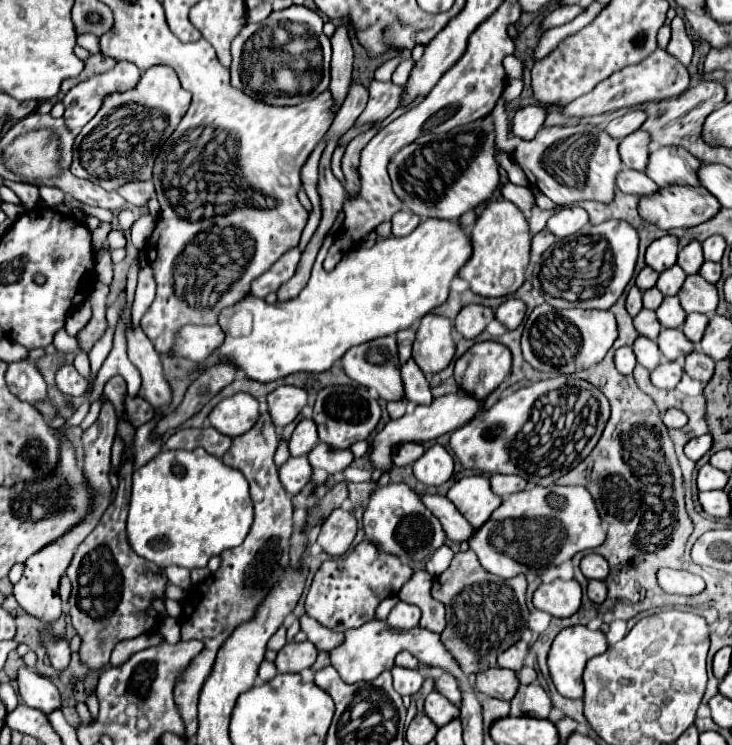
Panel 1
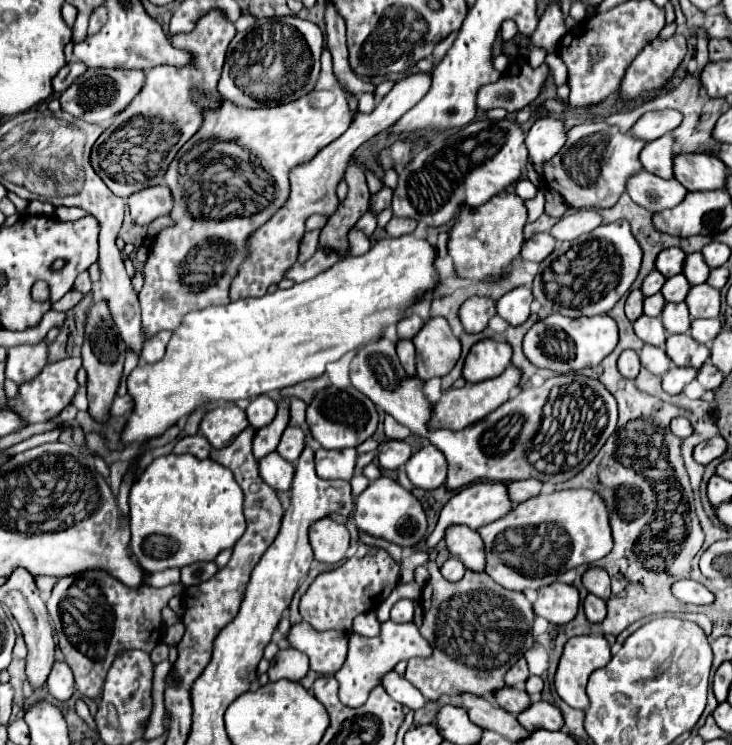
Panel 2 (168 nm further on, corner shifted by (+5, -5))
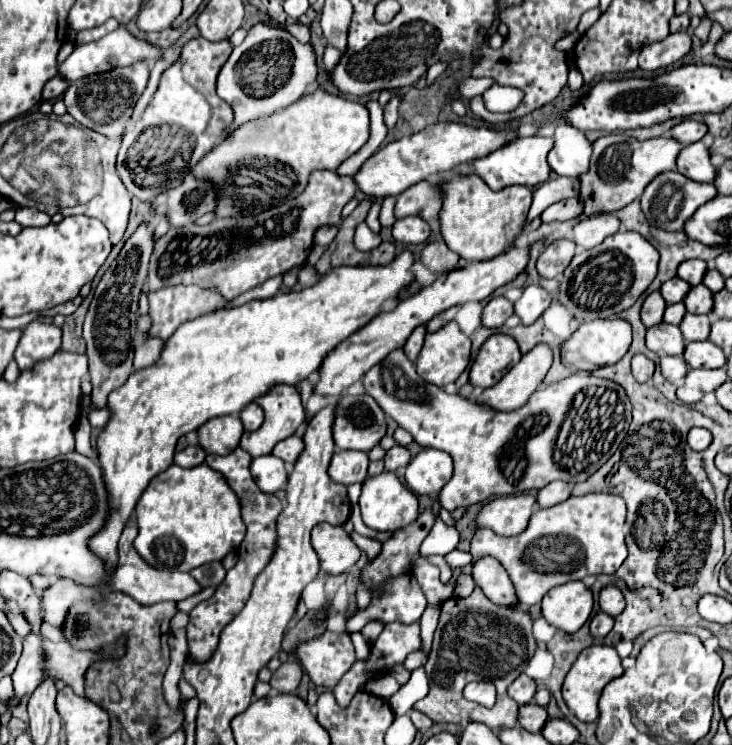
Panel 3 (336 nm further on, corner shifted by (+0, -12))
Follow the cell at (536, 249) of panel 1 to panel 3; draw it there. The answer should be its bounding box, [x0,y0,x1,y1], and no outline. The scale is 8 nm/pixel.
[536,240,576,288]

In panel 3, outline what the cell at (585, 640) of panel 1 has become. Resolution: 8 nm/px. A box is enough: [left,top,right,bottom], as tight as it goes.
[562,644,624,722]

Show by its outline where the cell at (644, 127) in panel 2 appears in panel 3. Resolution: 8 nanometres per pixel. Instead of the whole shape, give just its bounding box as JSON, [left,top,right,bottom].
[670,118,706,146]

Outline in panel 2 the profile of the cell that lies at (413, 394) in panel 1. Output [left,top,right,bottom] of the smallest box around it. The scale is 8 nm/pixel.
[397,341,415,375]

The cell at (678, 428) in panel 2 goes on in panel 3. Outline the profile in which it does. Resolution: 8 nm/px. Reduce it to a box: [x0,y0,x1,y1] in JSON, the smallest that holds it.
[688,428,712,452]

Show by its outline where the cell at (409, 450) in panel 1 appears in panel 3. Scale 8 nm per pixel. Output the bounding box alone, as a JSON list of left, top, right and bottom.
[384,446,410,472]

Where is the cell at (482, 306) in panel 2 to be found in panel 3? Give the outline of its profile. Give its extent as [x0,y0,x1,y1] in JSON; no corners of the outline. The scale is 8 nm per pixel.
[482,296,512,328]

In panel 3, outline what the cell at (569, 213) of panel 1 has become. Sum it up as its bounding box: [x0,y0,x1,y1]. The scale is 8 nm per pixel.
[572,214,620,250]

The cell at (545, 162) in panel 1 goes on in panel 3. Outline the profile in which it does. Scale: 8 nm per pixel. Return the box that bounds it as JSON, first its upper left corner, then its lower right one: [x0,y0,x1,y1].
[578,132,682,214]

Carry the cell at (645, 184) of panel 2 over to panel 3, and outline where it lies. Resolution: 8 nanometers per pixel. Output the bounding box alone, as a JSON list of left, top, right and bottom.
[642,172,716,230]

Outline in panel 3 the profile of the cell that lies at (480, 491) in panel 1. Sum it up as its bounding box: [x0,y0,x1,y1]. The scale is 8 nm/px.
[476,494,534,536]

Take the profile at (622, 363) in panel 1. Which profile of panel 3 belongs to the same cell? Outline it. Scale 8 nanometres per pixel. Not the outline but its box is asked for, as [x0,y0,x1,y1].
[632,354,654,382]

